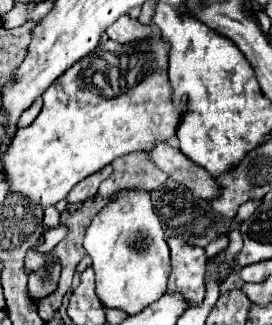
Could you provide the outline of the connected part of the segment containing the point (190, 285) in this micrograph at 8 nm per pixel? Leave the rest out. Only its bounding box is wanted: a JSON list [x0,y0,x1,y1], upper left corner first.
[168,238,206,306]

